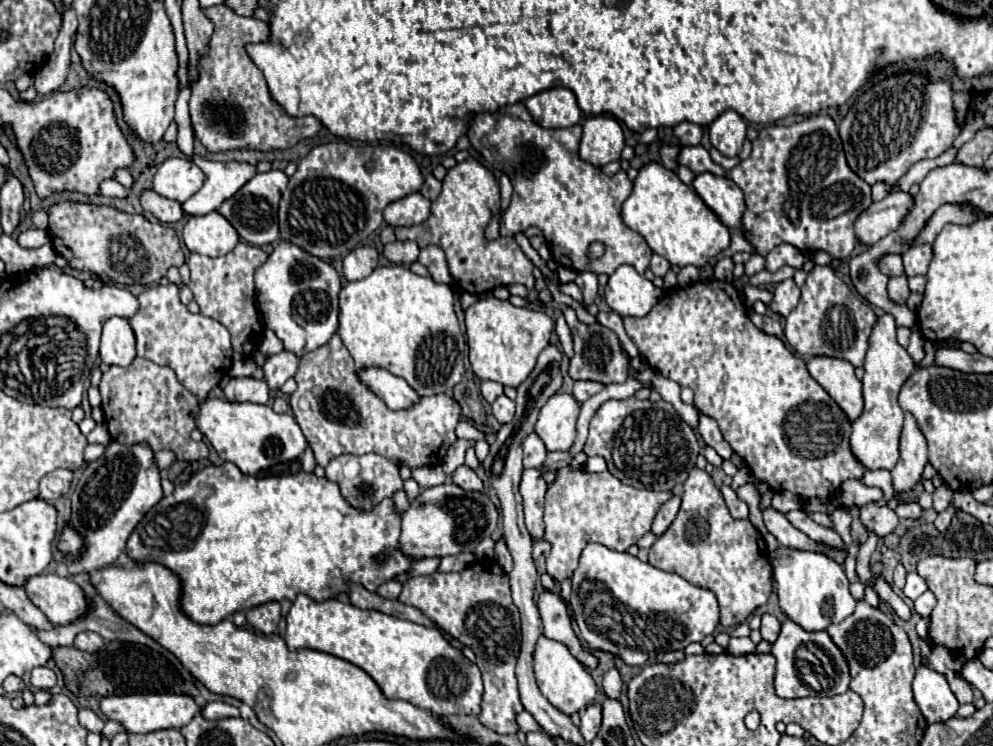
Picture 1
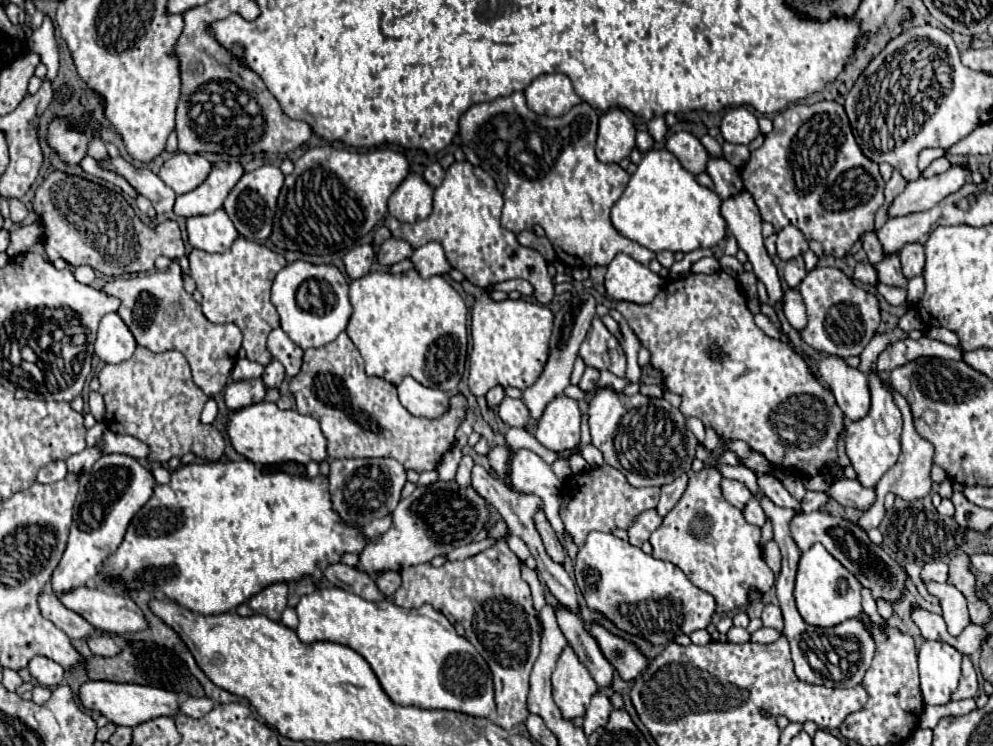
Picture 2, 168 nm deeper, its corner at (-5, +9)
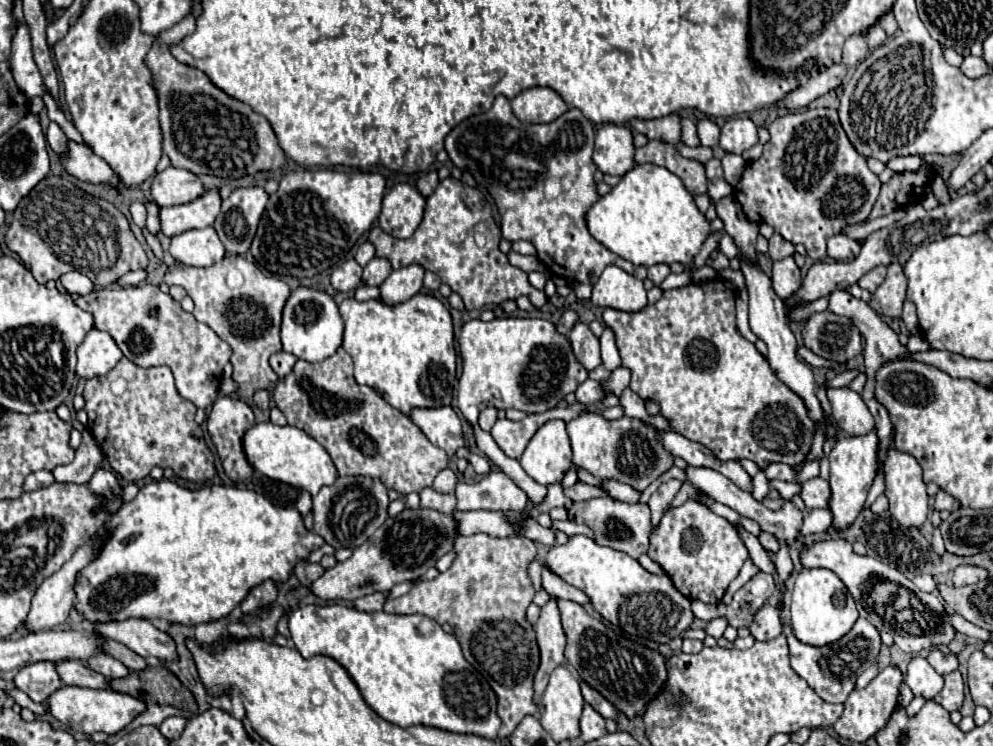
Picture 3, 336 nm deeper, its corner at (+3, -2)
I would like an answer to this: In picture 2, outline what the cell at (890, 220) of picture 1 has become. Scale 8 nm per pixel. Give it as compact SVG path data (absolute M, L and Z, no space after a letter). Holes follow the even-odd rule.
M953 164L947 172L933 178L919 178L909 182L907 188L895 198L889 208L889 216L905 216L933 208L945 196L957 192L969 180L967 164Z

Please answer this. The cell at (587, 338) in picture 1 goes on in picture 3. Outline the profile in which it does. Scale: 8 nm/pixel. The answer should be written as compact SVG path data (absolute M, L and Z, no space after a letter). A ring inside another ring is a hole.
M577 323L575 331L571 331L569 335L569 341L571 341L577 363L581 363L587 371L593 371L595 367L603 363L599 355L599 339L591 333L589 325Z

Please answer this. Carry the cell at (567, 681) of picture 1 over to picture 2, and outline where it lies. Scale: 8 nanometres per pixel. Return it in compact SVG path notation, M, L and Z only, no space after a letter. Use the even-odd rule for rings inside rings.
M567 646L557 660L557 668L553 672L553 700L559 706L565 720L573 720L583 716L593 694L599 692L595 680L587 668L583 668L581 660Z

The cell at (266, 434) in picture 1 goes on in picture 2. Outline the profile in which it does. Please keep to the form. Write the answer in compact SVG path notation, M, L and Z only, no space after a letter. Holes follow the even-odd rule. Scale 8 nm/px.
M261 402L229 414L227 432L233 448L253 464L283 464L297 462L321 464L327 460L327 440L313 416L303 416L297 410L279 410L273 402Z

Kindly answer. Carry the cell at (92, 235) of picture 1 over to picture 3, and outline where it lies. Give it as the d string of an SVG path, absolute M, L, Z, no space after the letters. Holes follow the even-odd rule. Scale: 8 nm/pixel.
M45 177L41 183L33 187L33 191L27 197L21 199L5 239L7 239L7 247L21 257L21 261L31 269L33 277L39 283L47 283L49 279L57 281L63 273L79 271L87 275L93 283L107 287L115 283L119 277L123 277L125 273L135 269L145 269L149 265L149 259L141 243L131 233L125 215L109 201L97 199L81 191L79 187L75 187L71 181L63 177Z

